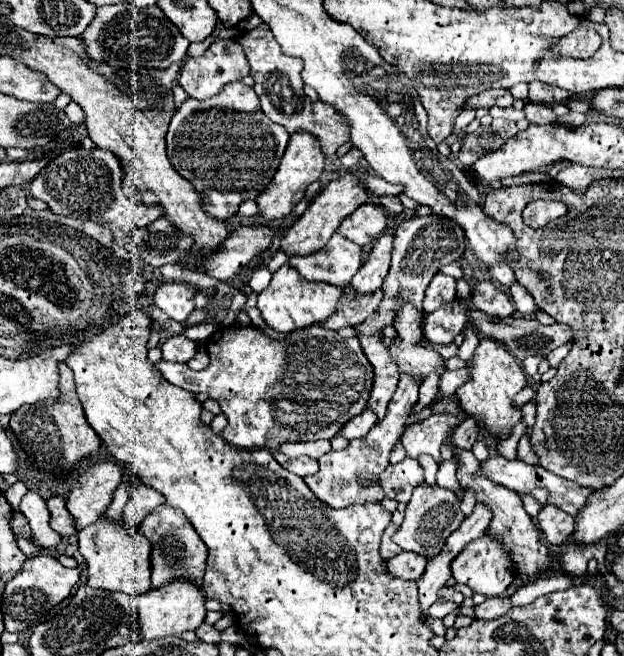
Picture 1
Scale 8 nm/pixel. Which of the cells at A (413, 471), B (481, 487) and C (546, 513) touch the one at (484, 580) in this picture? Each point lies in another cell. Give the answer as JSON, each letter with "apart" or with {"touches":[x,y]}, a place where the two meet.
{"A":"apart","B":{"touches":[505,553]},"C":"apart"}

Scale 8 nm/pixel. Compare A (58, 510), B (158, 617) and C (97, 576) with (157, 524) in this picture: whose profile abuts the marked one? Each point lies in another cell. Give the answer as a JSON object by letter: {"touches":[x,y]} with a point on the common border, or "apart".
{"A":"apart","B":{"touches":[176,577]},"C":{"touches":[150,555]}}

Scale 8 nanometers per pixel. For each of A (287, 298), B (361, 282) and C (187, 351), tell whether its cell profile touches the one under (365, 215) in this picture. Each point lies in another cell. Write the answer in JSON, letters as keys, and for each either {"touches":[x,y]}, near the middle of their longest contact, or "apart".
{"A":"apart","B":{"touches":[375,240]},"C":"apart"}

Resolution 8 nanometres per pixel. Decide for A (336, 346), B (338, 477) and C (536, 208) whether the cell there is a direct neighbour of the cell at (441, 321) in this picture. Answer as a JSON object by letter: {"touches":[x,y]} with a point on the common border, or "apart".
{"A":"apart","B":"apart","C":"apart"}

